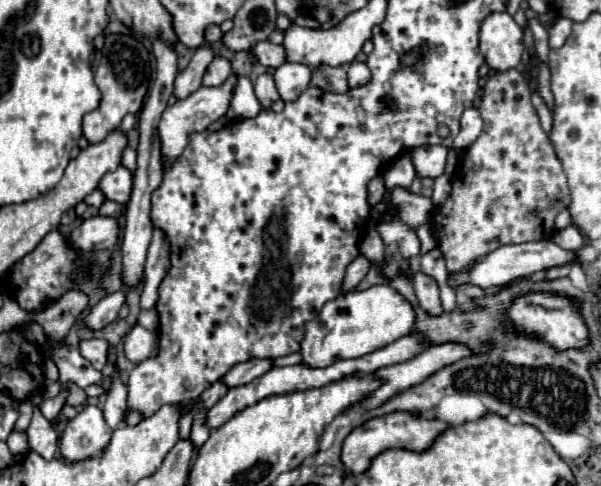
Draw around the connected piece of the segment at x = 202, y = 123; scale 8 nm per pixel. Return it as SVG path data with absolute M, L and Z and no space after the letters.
M230 75L228 81L222 83L220 87L200 87L190 97L182 99L182 101L176 101L172 107L168 107L162 113L162 119L158 123L158 139L160 139L160 145L162 145L160 153L162 153L164 169L168 165L172 165L182 155L184 147L190 143L190 135L192 133L202 133L204 129L208 129L208 125L212 125L214 121L218 121L220 117L226 115L234 83L236 83L236 77Z

